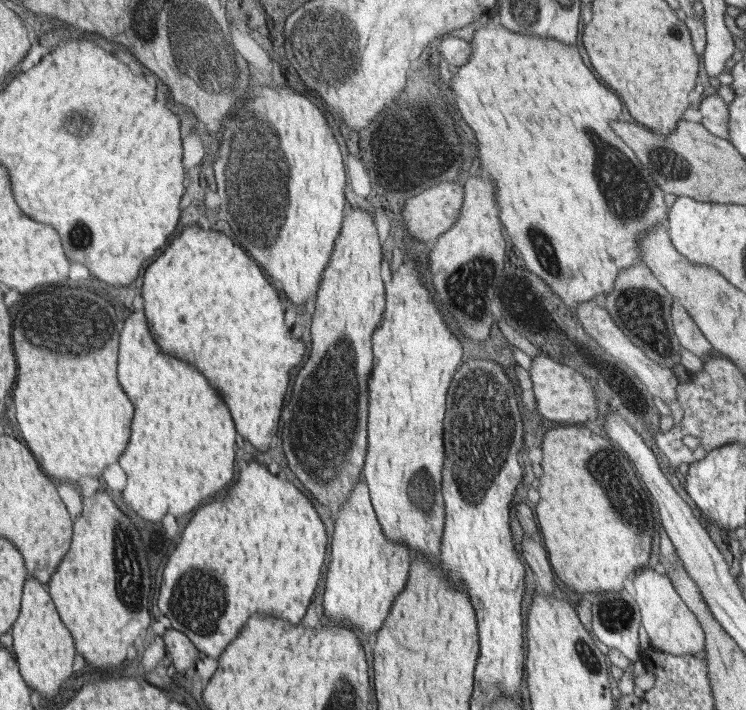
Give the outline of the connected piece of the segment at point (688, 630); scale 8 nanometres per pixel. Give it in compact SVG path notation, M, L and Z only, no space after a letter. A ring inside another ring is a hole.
M641 568L632 580L635 586L637 601L641 612L641 624L651 640L651 646L668 654L698 654L705 646L705 633L700 621L690 607L680 598L674 585L665 572Z

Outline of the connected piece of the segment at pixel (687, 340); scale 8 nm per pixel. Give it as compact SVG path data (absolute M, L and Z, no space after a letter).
M676 300L671 306L671 317L674 333L676 333L680 345L701 360L708 359L715 354L712 344L708 342L698 325L692 320L685 306Z

